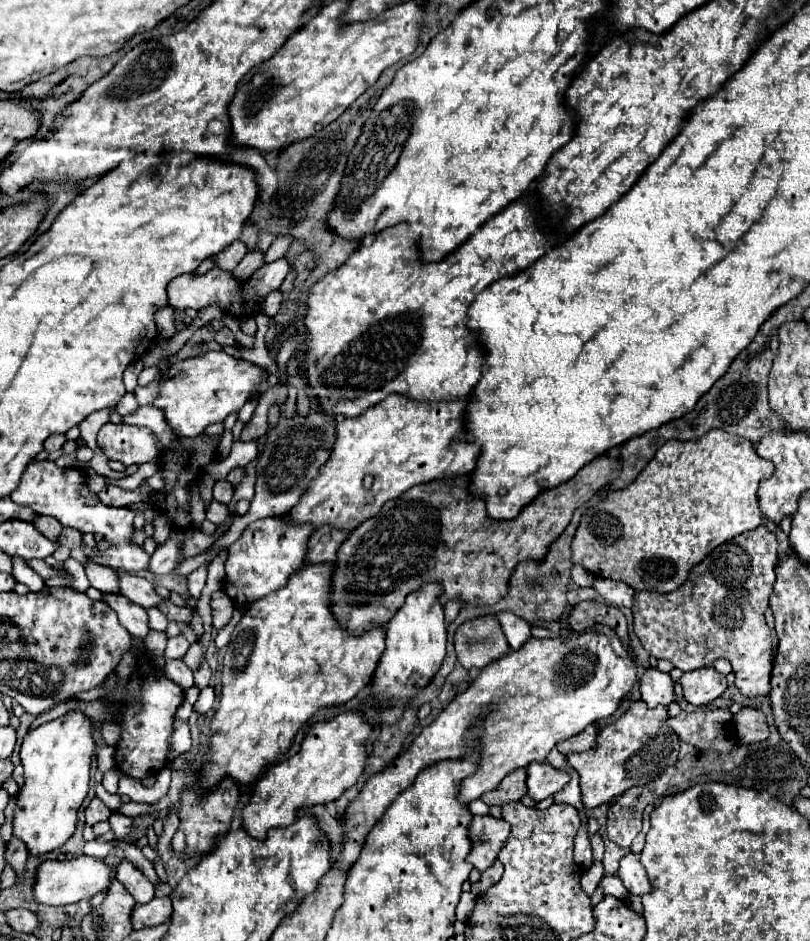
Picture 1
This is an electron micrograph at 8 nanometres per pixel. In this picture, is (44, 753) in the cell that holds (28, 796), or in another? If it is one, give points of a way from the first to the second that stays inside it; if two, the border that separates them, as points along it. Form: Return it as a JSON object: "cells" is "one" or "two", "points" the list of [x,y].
{"cells":"one","points":[[41,775]]}

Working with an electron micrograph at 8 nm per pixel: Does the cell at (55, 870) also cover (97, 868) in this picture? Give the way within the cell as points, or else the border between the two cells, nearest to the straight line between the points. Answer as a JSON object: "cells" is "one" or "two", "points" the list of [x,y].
{"cells":"one","points":[[76,873]]}

